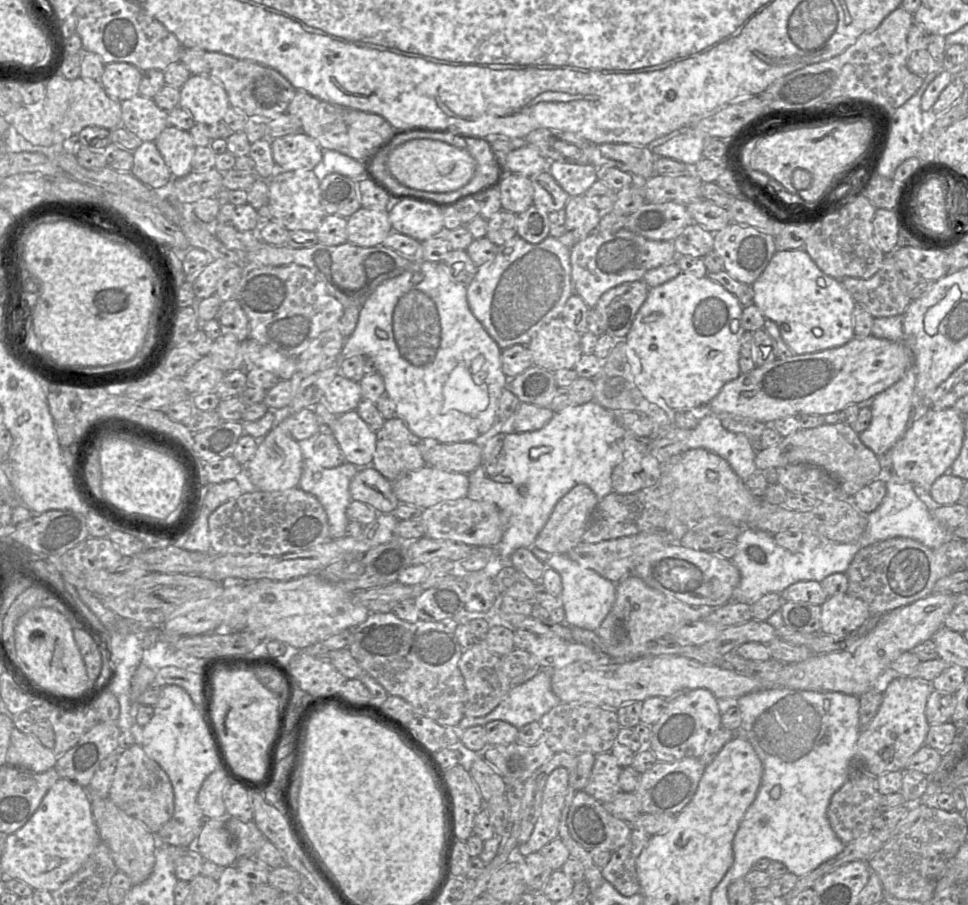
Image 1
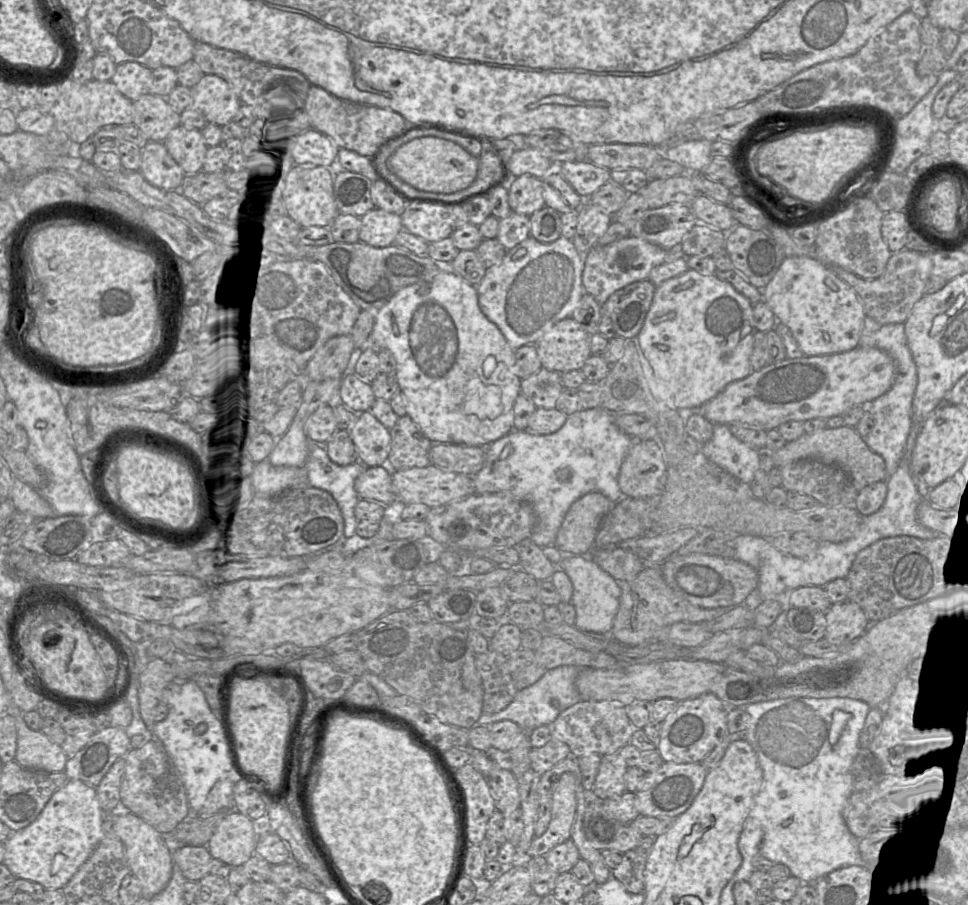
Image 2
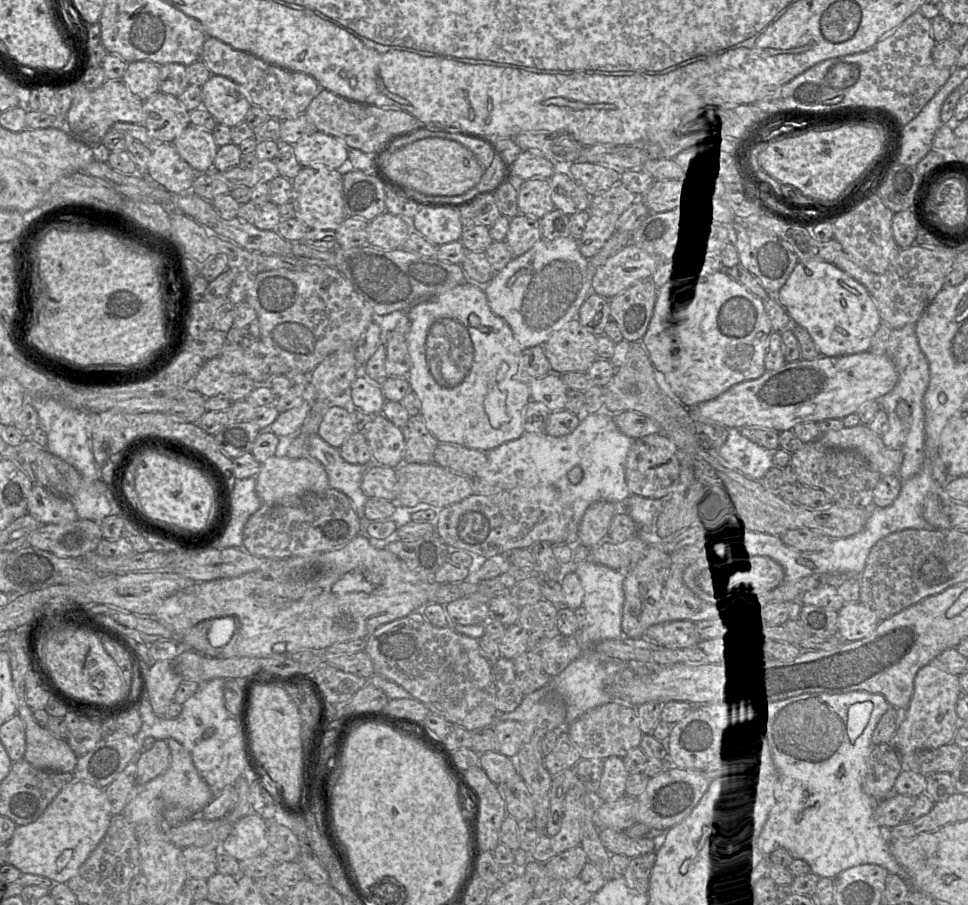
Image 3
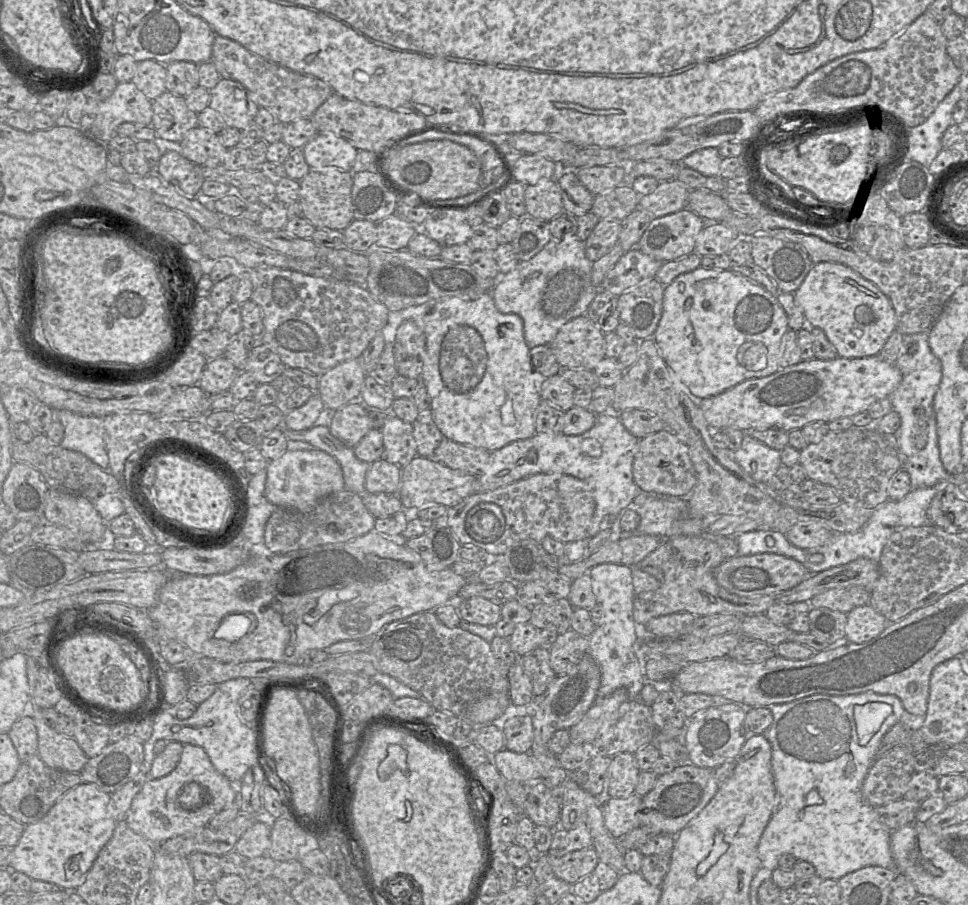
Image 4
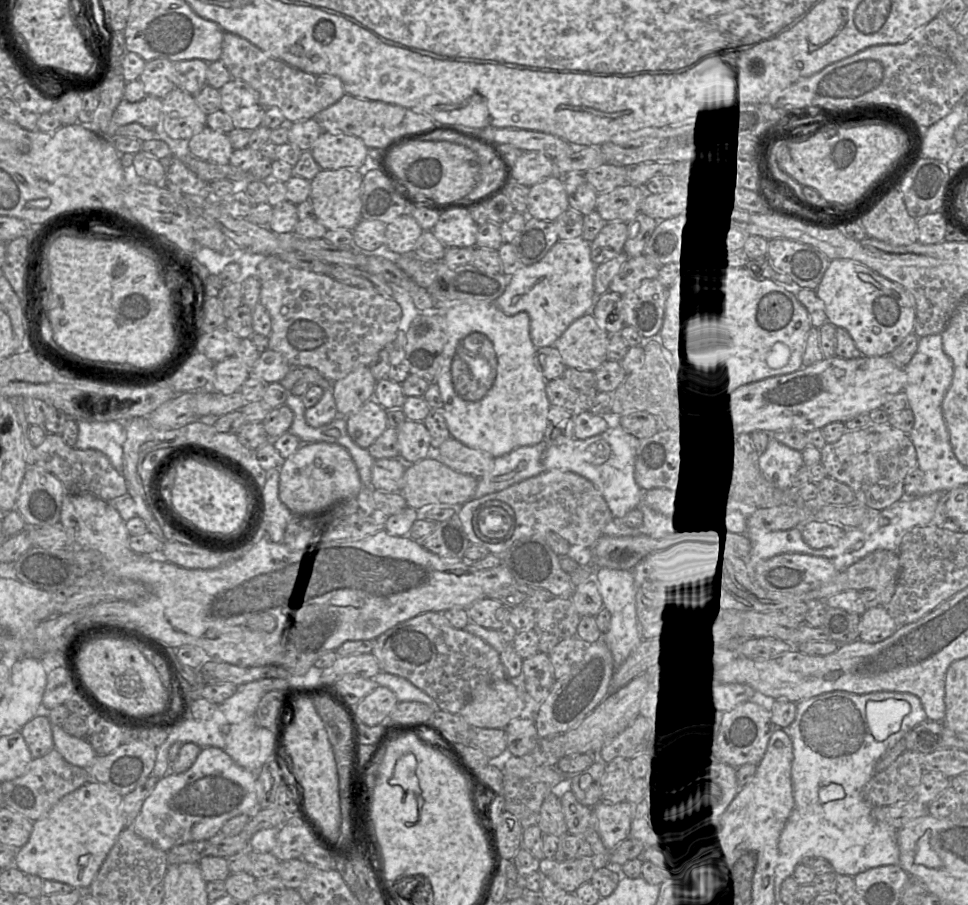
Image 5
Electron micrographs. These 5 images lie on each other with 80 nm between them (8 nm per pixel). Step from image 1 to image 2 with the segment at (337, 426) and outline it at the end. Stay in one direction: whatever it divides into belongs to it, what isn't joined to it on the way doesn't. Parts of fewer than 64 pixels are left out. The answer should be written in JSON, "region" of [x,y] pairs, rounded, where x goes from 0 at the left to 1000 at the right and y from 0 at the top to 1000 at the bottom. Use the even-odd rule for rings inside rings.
{"region":[[[381,454],[369,456],[360,481],[367,492],[370,509],[376,515],[399,514],[404,492],[403,474]]]}

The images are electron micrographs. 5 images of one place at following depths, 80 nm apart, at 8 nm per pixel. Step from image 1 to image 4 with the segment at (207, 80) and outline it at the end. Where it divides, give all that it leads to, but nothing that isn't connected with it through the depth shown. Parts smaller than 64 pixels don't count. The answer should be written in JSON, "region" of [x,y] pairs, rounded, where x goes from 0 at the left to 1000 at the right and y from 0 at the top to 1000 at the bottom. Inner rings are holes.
{"region":[[[228,86],[216,102],[215,118],[227,127],[232,139],[250,144],[261,135],[268,118],[249,92]]]}

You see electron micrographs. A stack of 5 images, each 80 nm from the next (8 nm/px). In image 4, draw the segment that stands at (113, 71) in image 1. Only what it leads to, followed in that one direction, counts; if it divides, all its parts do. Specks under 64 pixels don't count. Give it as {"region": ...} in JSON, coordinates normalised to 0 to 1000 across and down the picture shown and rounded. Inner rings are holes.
{"region":[[[148,66],[142,71],[136,91],[156,112],[171,99],[171,72],[160,66]]]}

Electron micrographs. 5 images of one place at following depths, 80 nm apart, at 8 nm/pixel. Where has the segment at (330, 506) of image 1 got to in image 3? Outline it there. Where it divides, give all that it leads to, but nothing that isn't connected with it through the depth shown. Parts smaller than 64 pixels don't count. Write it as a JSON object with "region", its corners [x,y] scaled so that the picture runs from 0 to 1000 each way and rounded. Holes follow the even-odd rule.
{"region":[[[327,480],[322,481],[318,486],[318,503],[330,510],[336,518],[340,537],[355,545],[365,558],[370,569],[374,589],[379,573],[376,569],[376,560],[380,549],[373,540],[374,529],[379,520],[380,514],[368,514],[357,510],[349,495],[337,490]]]}

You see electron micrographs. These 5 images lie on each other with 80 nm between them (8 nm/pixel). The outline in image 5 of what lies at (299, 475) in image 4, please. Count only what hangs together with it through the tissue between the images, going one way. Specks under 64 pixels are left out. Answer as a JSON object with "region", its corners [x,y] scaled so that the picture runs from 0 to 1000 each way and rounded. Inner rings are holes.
{"region":[[[312,491],[288,517],[288,551],[309,573],[323,573],[375,540],[363,503],[349,491]]]}

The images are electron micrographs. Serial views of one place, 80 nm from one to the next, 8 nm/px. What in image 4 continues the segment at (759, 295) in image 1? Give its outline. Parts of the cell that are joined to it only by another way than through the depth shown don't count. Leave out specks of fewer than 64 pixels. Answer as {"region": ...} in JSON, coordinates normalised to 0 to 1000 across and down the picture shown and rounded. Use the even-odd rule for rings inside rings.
{"region":[[[861,290],[842,291],[819,325],[834,358],[852,368],[866,394],[907,392],[926,364],[925,344],[918,329],[876,294]]]}

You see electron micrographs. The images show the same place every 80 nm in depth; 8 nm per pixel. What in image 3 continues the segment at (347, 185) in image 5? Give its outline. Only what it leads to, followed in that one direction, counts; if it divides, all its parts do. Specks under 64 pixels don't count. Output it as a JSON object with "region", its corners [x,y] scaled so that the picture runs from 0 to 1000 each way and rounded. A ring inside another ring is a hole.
{"region":[[[321,181],[310,186],[301,199],[301,221],[305,240],[318,252],[347,255],[358,240],[354,221],[354,193],[348,187],[334,181]]]}

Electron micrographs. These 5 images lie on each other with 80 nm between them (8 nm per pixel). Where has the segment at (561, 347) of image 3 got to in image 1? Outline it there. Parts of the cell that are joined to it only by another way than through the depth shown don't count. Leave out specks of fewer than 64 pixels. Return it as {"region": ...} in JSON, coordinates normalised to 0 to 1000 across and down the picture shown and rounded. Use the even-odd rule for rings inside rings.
{"region":[[[579,350],[564,358],[545,380],[551,402],[568,411],[579,408],[593,408],[593,404],[601,393],[600,369],[590,364]]]}

